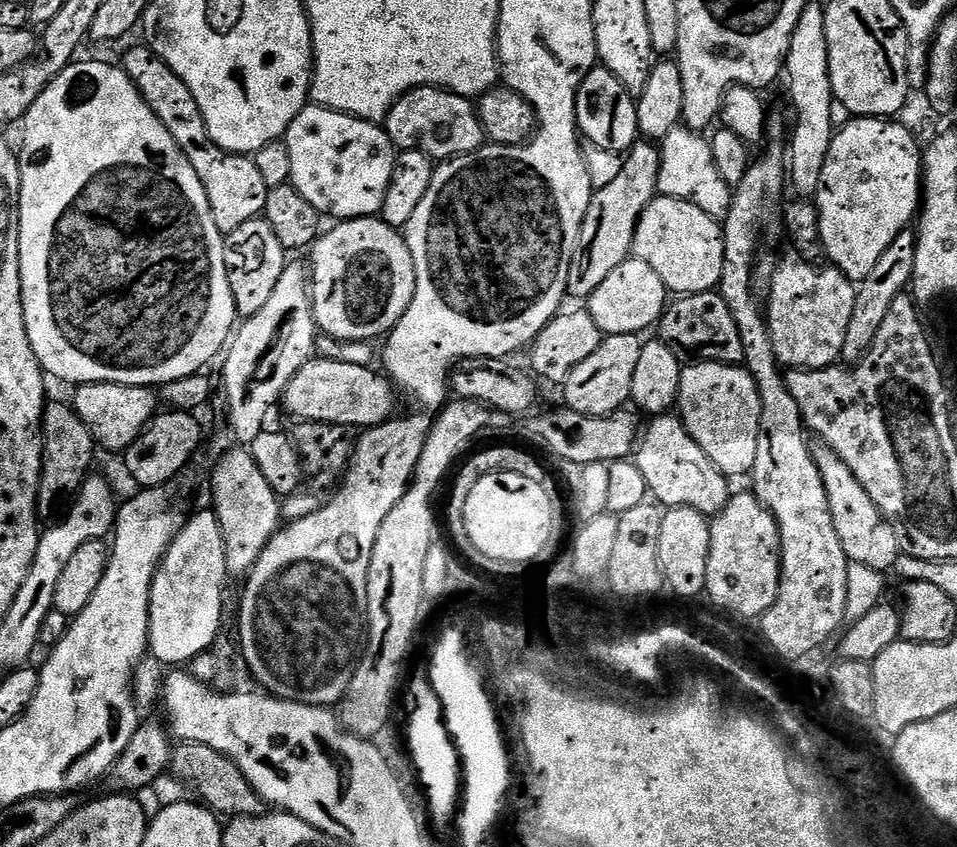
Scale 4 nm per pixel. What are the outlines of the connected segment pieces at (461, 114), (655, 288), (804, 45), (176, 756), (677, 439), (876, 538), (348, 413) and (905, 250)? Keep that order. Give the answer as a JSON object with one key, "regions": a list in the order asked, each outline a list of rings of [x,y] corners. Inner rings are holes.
{"regions":[[[[416,88],[401,96],[400,101],[388,111],[386,131],[392,140],[392,147],[405,152],[417,148],[443,162],[454,156],[461,156],[483,148],[486,137],[476,113],[476,104],[467,96],[459,96],[447,88]]],[[[635,258],[624,260],[620,266],[610,271],[602,286],[586,301],[586,311],[598,322],[598,330],[604,336],[618,334],[644,334],[648,327],[655,325],[664,314],[670,293],[664,287],[662,278],[646,266],[646,262]]],[[[810,2],[802,10],[802,18],[798,18],[798,26],[794,26],[794,34],[790,38],[790,50],[786,61],[786,80],[788,76],[788,96],[796,107],[796,125],[790,128],[790,143],[786,148],[788,158],[788,179],[790,188],[799,197],[811,199],[815,197],[818,186],[822,182],[822,166],[826,166],[826,154],[830,154],[830,142],[834,135],[832,123],[832,83],[830,82],[830,58],[826,46],[826,22],[824,21],[825,5]]],[[[189,740],[177,743],[172,750],[170,776],[184,784],[189,793],[197,801],[207,805],[217,817],[265,815],[266,805],[263,798],[254,790],[254,786],[250,786],[250,782],[244,777],[242,770],[238,770],[236,763],[226,754],[214,750],[214,746]]],[[[656,414],[649,420],[652,421],[645,428],[643,425],[642,431],[639,433],[634,449],[634,459],[638,470],[642,470],[642,478],[646,478],[646,486],[651,499],[665,509],[693,508],[709,518],[718,515],[728,505],[730,499],[729,477],[720,472],[718,466],[714,466],[714,462],[710,462],[710,458],[704,453],[702,446],[698,446],[698,442],[694,442],[694,438],[689,434],[688,428],[679,415]]],[[[825,444],[815,445],[812,457],[815,459],[815,465],[818,466],[819,474],[826,488],[834,528],[838,533],[838,538],[842,541],[842,548],[849,561],[870,566],[871,569],[879,572],[891,571],[900,555],[897,535],[894,534],[890,524],[882,522],[880,511],[874,506],[873,499],[850,473],[849,467],[834,454],[831,447]]],[[[313,358],[290,378],[282,397],[282,408],[297,421],[313,420],[323,424],[347,424],[357,430],[382,424],[393,415],[394,388],[379,371],[344,361]]],[[[906,230],[886,246],[886,254],[878,258],[874,270],[866,274],[856,284],[856,297],[854,298],[854,310],[850,314],[850,323],[846,329],[846,342],[842,342],[840,360],[845,365],[857,364],[868,353],[874,338],[878,338],[878,329],[890,314],[890,306],[894,306],[894,298],[898,298],[911,285],[914,274],[914,254],[916,253],[915,231]]]]}

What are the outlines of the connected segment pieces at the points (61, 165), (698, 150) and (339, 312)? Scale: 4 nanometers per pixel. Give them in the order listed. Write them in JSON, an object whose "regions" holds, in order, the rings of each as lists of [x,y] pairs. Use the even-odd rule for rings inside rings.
{"regions":[[[[80,60],[66,65],[61,72],[38,94],[38,98],[30,106],[30,110],[25,114],[22,121],[24,127],[24,145],[19,145],[18,155],[20,158],[20,177],[22,186],[20,187],[20,285],[22,286],[22,306],[24,307],[24,321],[26,322],[26,334],[30,338],[30,346],[38,358],[40,367],[44,369],[49,377],[57,376],[60,380],[69,380],[72,386],[82,384],[129,384],[139,388],[152,388],[153,386],[163,386],[174,382],[178,378],[195,376],[205,371],[204,367],[225,351],[230,337],[238,324],[238,313],[234,294],[230,290],[230,278],[226,270],[226,258],[224,257],[224,238],[214,226],[214,214],[210,214],[210,202],[206,198],[206,190],[202,190],[202,182],[198,182],[198,174],[194,174],[194,166],[182,154],[182,150],[170,138],[170,130],[162,126],[162,122],[150,110],[150,106],[142,98],[142,94],[134,86],[134,82],[124,73],[123,67],[112,64],[103,64],[100,60]]],[[[677,126],[664,136],[659,150],[660,173],[656,183],[659,195],[694,202],[698,210],[706,210],[706,214],[717,218],[727,216],[732,204],[733,189],[728,187],[722,174],[718,172],[718,166],[714,164],[712,157],[712,145],[703,135],[693,132],[687,126]]],[[[361,216],[359,220],[341,220],[332,227],[336,228],[330,229],[329,232],[327,229],[310,249],[310,255],[312,255],[312,264],[310,263],[310,291],[312,294],[312,309],[314,310],[317,329],[319,329],[323,335],[331,336],[340,341],[372,342],[375,341],[375,336],[380,336],[379,338],[387,337],[394,325],[402,318],[402,314],[406,314],[406,310],[414,298],[414,290],[416,289],[414,258],[408,249],[408,241],[397,229],[391,228],[383,218]]]]}

